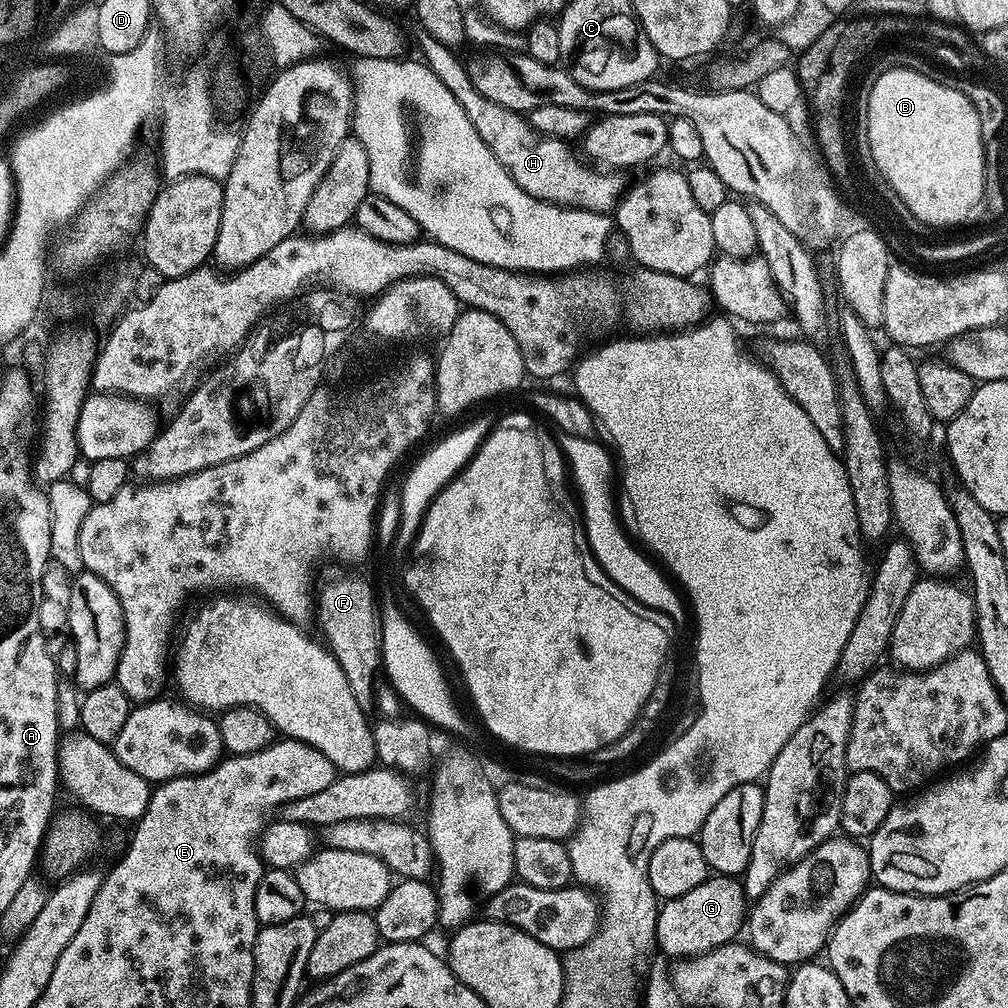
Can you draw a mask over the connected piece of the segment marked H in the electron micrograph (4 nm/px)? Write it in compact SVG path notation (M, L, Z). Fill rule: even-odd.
M421 31L420 52L425 64L438 78L442 78L442 86L458 98L458 106L466 110L466 118L470 118L470 126L478 130L478 138L490 146L494 158L502 162L502 166L530 194L539 200L549 200L552 204L563 204L574 208L586 208L591 212L611 213L619 204L621 196L626 191L626 183L619 171L601 170L591 163L585 162L579 155L571 152L569 145L563 140L555 140L553 136L541 136L528 126L523 115L506 106L498 106L488 98L482 98L478 90L470 82L467 69L455 56L457 54L451 47L432 38L430 34Z

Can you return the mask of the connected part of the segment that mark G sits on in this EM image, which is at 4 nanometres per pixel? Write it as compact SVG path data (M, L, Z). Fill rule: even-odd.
M709 875L694 890L673 900L664 900L656 914L655 947L665 957L700 956L723 944L731 944L746 924L746 897L741 881L734 876Z

